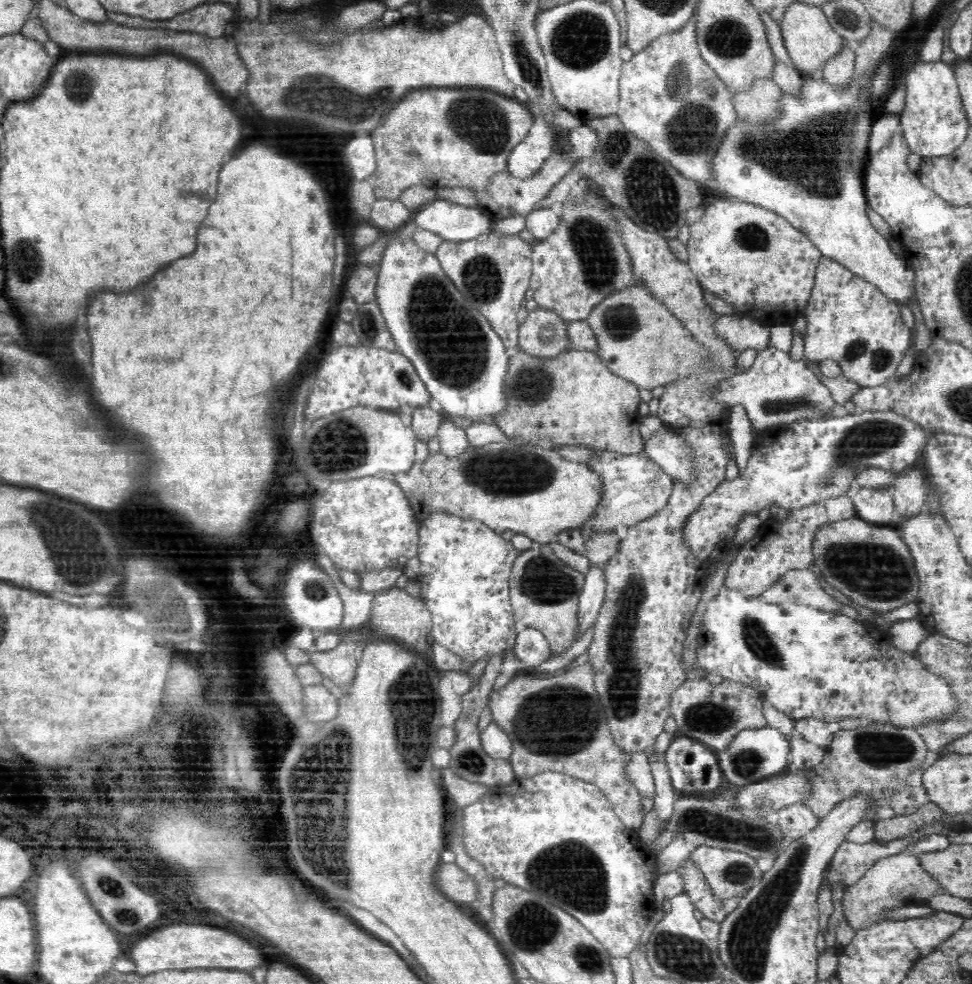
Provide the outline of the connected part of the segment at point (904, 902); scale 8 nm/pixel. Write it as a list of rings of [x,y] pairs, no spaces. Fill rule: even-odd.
[[[906,852],[894,854],[894,856],[878,859],[863,874],[862,878],[858,879],[852,886],[846,888],[845,894],[841,900],[843,918],[848,922],[850,927],[854,928],[854,931],[862,930],[880,924],[880,922],[890,920],[890,918],[885,917],[886,909],[906,907],[909,905],[922,905],[923,900],[930,898],[930,896],[943,893],[943,888],[932,878],[931,874],[928,874],[922,868],[917,856],[912,856]]]

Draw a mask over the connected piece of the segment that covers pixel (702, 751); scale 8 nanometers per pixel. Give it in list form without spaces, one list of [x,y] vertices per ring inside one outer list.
[[[677,735],[672,738],[665,751],[665,761],[674,790],[684,795],[707,793],[726,785],[716,751],[687,736]]]

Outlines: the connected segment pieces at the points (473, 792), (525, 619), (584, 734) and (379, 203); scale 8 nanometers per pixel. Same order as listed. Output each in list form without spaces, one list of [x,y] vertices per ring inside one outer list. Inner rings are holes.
[[[449,767],[439,770],[441,786],[444,788],[446,795],[453,798],[458,810],[476,802],[488,793],[488,787],[483,784],[468,782],[453,773]]]
[[[533,541],[529,550],[516,558],[509,581],[510,602],[518,630],[528,626],[542,633],[549,642],[551,654],[563,654],[575,642],[579,630],[579,596],[585,574],[567,566],[547,543]]]
[[[590,663],[567,668],[562,675],[548,678],[524,672],[520,678],[508,681],[498,692],[492,692],[487,706],[490,707],[492,721],[501,726],[510,738],[512,754],[508,759],[517,777],[533,777],[544,771],[552,771],[579,778],[596,785],[608,799],[625,828],[636,831],[642,826],[645,819],[641,812],[642,796],[625,775],[625,768],[632,753],[627,754],[617,748],[609,732],[609,726],[604,719],[603,704],[600,703],[600,696],[595,689],[595,670]]]
[[[377,199],[372,206],[369,222],[380,229],[395,231],[410,219],[410,209],[399,199]]]

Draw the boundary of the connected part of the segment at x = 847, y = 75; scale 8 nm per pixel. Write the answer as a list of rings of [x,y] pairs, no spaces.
[[[846,42],[835,58],[830,58],[824,66],[824,80],[834,88],[846,88],[853,82],[855,70],[855,45]]]

